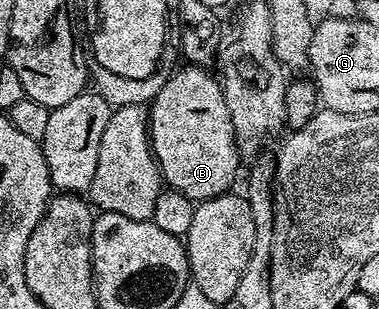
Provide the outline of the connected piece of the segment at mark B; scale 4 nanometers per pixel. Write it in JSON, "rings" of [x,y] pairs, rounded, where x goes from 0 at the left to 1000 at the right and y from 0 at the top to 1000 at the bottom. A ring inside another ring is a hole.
{"rings":[[[507,207],[480,210],[480,227],[467,227],[454,243],[438,249],[430,285],[420,285],[420,298],[404,314],[398,353],[393,356],[393,460],[404,472],[404,502],[414,511],[414,540],[425,547],[425,570],[433,599],[443,612],[462,621],[483,621],[483,634],[493,634],[512,660],[541,654],[551,641],[565,641],[580,628],[596,625],[607,612],[604,602],[625,576],[625,524],[631,528],[631,502],[625,495],[625,456],[620,453],[620,427],[609,401],[609,362],[599,362],[599,324],[594,301],[583,294],[583,269],[570,249],[551,243],[549,223]]]}

